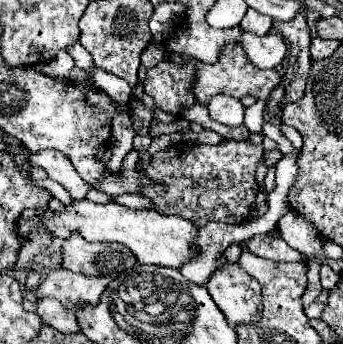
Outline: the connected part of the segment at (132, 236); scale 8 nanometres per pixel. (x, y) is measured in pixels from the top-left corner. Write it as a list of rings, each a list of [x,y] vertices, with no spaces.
[[[88,199],[72,201],[70,205],[64,205],[62,211],[46,209],[34,219],[20,217],[18,227],[16,227],[20,241],[26,243],[28,233],[40,227],[46,229],[52,239],[68,239],[70,233],[78,233],[86,241],[116,241],[116,243],[126,245],[140,265],[158,265],[158,267],[176,267],[176,269],[182,263],[186,263],[190,255],[194,253],[190,247],[198,233],[198,229],[182,217],[166,217],[154,209],[130,209],[116,203],[100,205]]]

